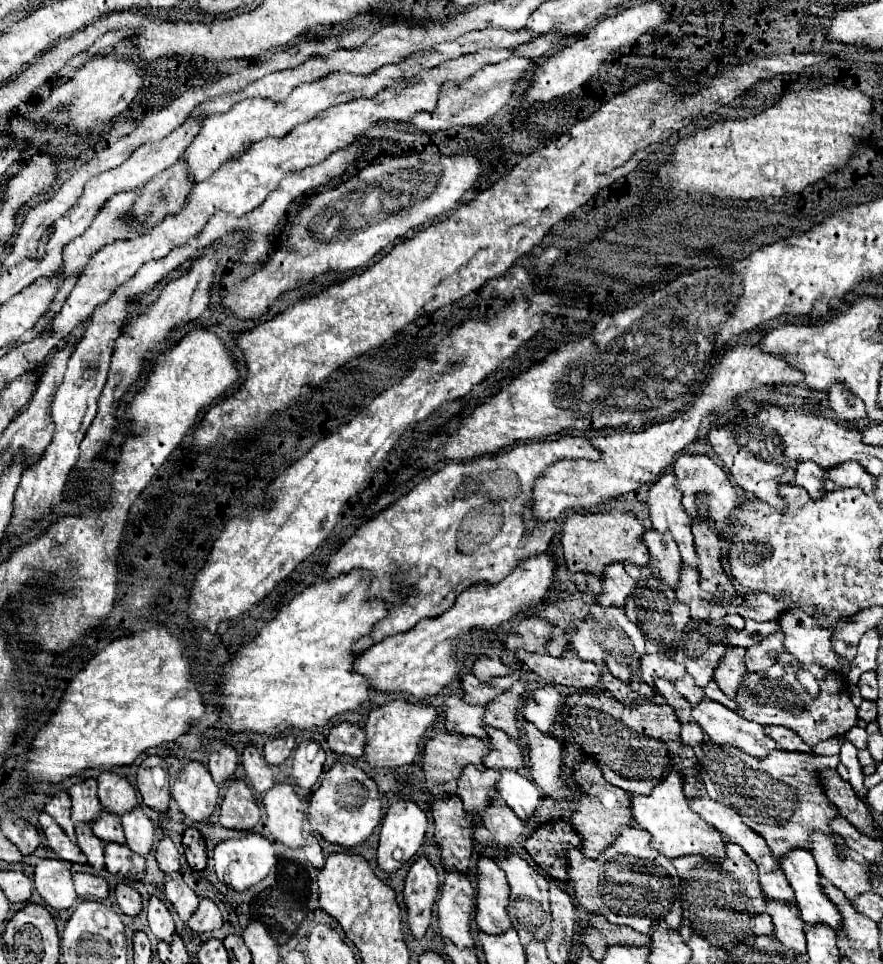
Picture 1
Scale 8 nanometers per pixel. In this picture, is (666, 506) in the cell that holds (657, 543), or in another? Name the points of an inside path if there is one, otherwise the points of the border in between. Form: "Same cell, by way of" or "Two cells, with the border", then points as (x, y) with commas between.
Two cells, with the border (653, 529), (656, 529), (658, 532), (661, 532), (662, 534), (670, 533), (672, 535), (672, 538), (676, 541), (676, 544), (680, 549), (683, 566)

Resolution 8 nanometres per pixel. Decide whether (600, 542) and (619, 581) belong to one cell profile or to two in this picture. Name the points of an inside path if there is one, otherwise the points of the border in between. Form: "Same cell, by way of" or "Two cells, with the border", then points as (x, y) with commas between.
Two cells, with the border (602, 581), (604, 577), (603, 573), (605, 572), (605, 569), (608, 566), (617, 563), (622, 563)

